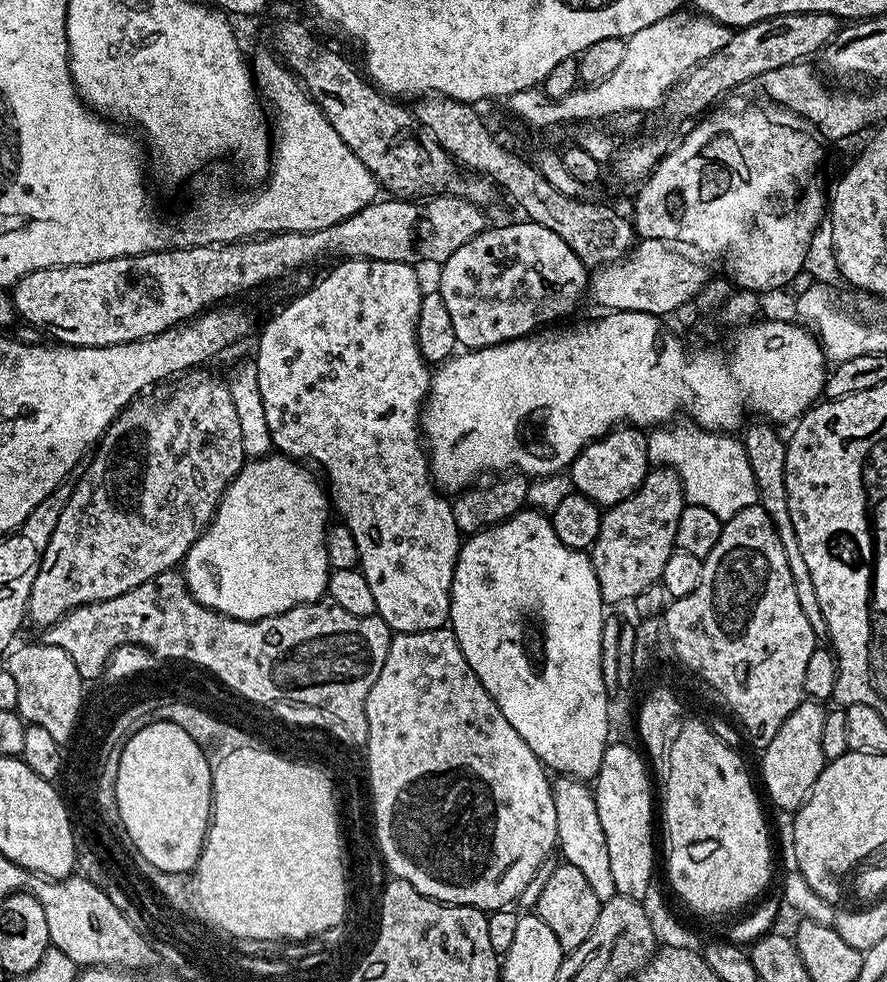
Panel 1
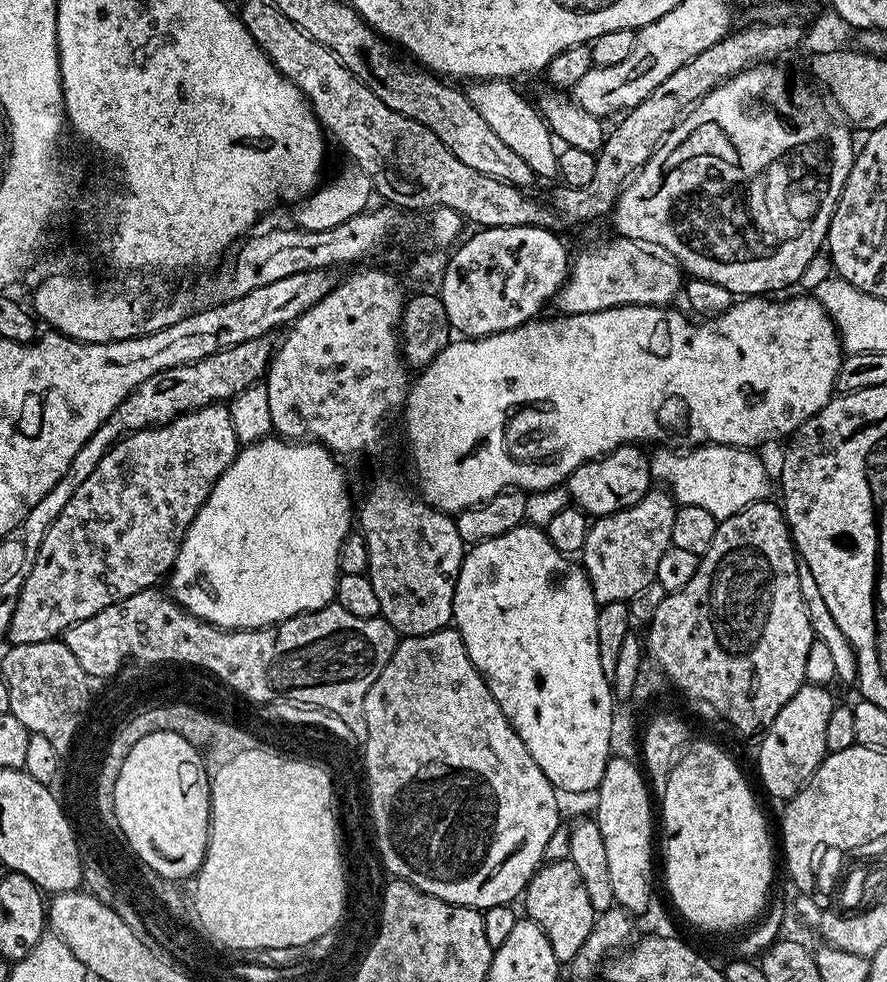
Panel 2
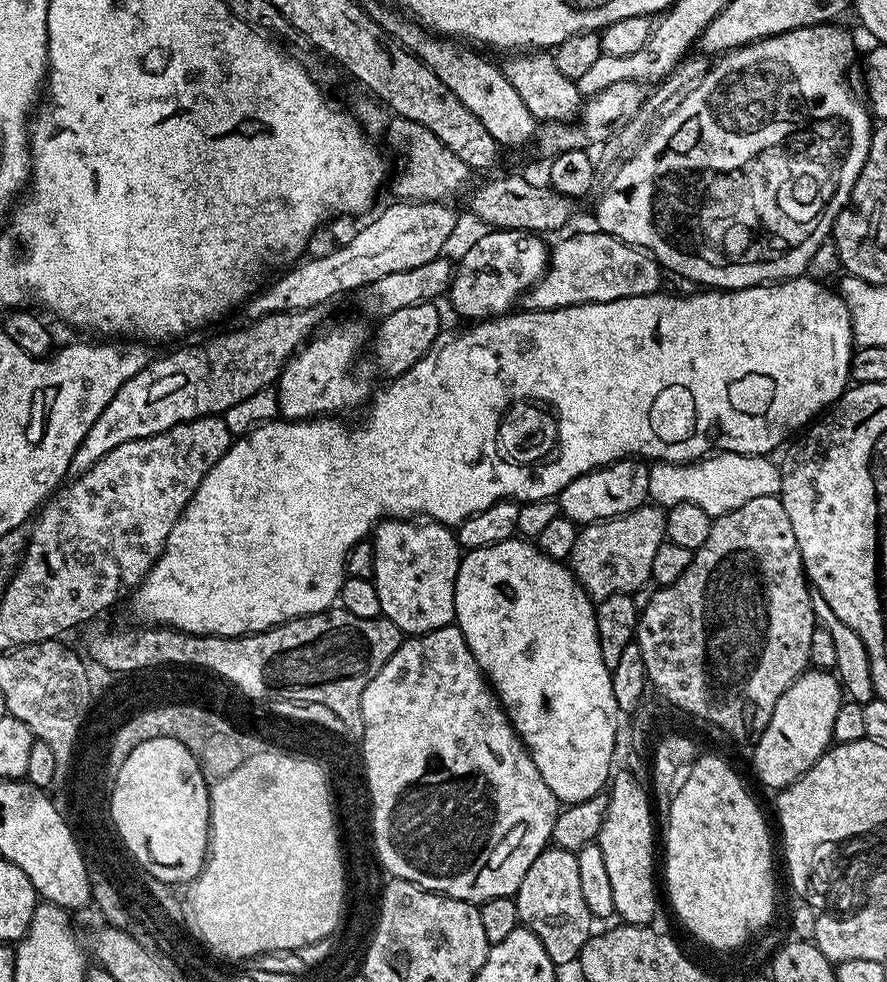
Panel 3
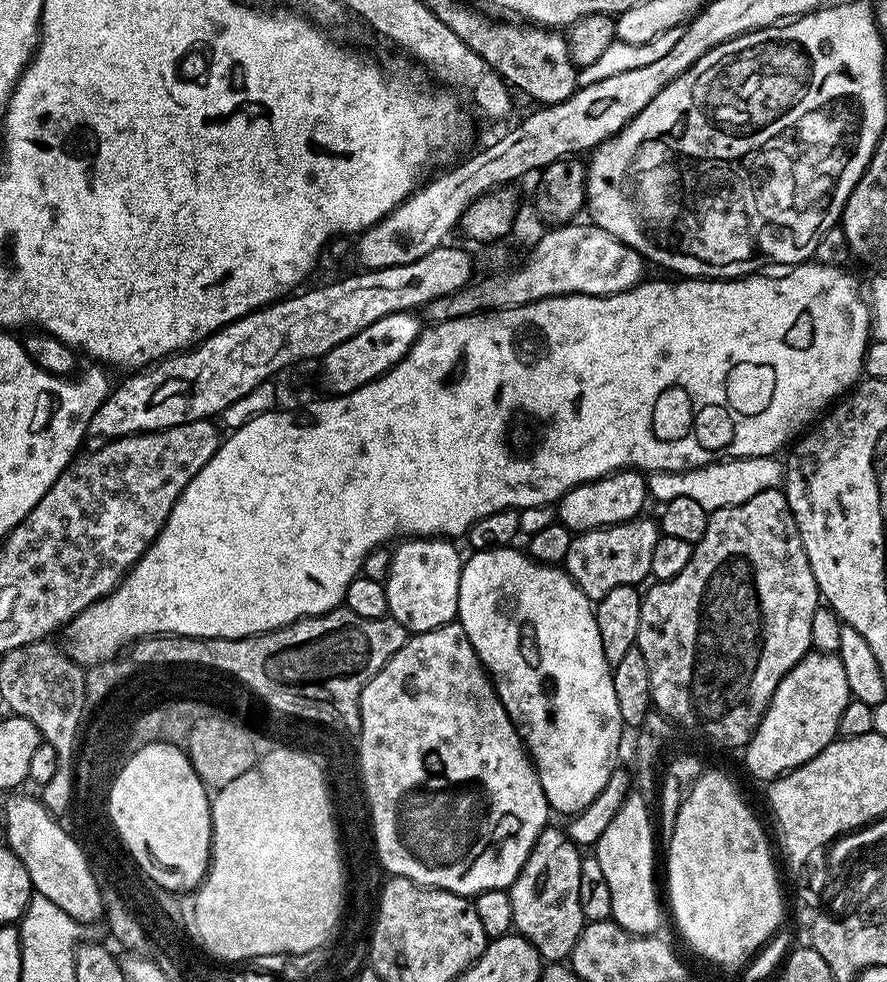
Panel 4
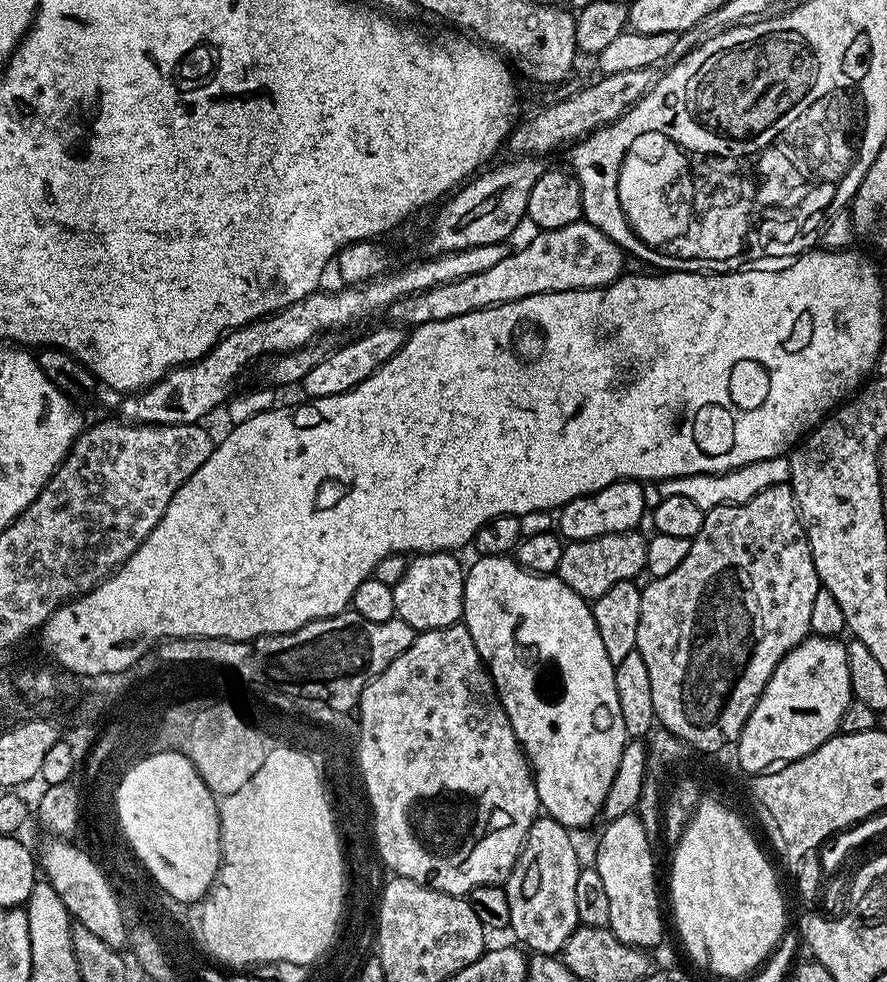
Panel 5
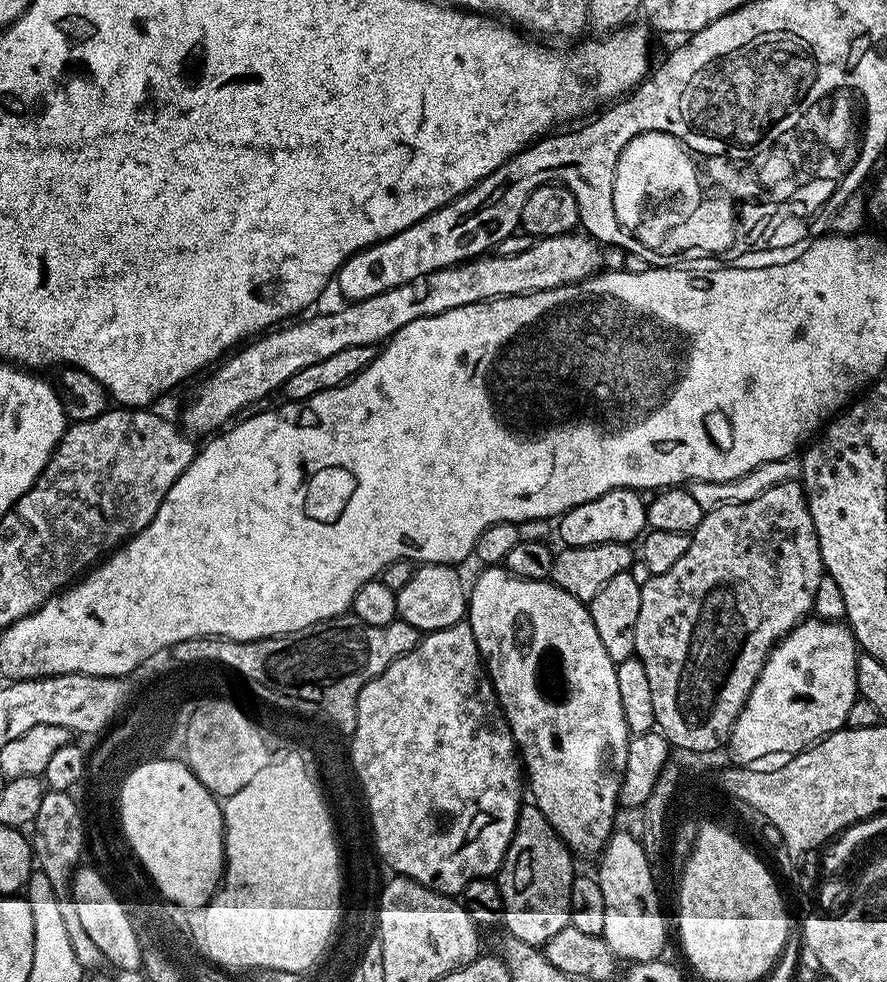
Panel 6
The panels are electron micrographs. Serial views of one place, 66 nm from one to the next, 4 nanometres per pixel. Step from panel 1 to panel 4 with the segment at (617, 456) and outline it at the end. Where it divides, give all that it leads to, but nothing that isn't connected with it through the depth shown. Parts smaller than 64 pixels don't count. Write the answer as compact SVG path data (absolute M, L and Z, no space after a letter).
M621 470L613 472L610 476L604 476L600 480L592 480L588 484L579 484L577 488L571 488L555 505L556 518L574 534L589 532L595 528L607 528L609 524L621 524L627 520L635 520L641 515L644 508L644 500L649 499L648 485L645 473L639 470Z

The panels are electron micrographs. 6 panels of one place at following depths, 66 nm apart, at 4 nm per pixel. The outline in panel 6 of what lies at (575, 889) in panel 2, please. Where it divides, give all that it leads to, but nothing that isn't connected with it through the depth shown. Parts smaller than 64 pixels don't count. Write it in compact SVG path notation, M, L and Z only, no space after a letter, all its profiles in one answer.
M521 803L514 838L506 850L506 858L498 873L501 901L504 903L502 924L503 927L508 927L507 935L511 939L521 940L530 946L540 948L546 942L550 942L550 938L554 938L554 934L558 934L566 925L572 923L570 886L577 875L572 869L572 859L574 859L572 849L557 834L554 826L550 826L546 814L542 814L542 810L536 807L535 803Z

